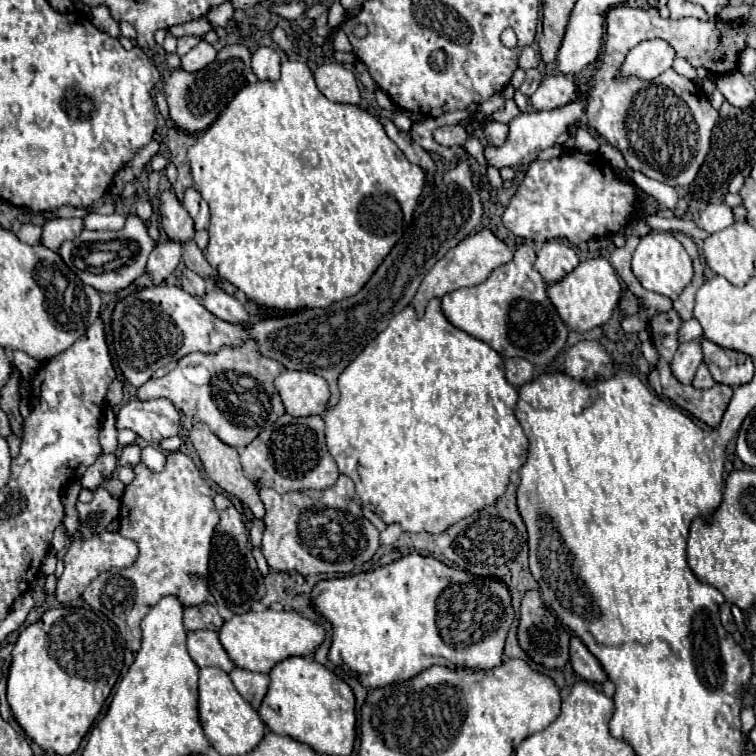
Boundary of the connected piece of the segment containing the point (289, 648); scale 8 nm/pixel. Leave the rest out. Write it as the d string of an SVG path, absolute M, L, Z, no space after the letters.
M266 608L264 612L246 612L240 616L232 616L228 622L224 622L218 634L224 650L238 668L246 668L252 672L270 672L272 666L282 662L284 658L314 654L316 648L322 644L326 630L324 626L304 618L294 610L276 612Z

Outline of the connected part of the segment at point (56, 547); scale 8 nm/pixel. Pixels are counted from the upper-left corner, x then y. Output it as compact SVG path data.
M61 524L55 529L53 538L50 543L52 552L58 553L63 550L67 545L67 538L68 536L66 535L66 529L64 525Z

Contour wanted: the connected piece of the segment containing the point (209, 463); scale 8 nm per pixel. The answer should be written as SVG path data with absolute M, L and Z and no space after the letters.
M196 422L196 424L194 424L194 428L192 428L192 432L190 432L190 440L192 440L192 444L194 444L194 448L196 448L196 452L198 452L200 460L202 460L202 466L204 466L204 470L208 472L208 476L210 476L222 490L226 490L228 494L232 494L232 496L236 496L240 502L244 502L244 504L252 510L252 514L254 514L256 518L264 518L264 504L262 504L262 500L258 498L258 488L256 488L252 482L248 482L248 478L244 478L236 448L224 444L216 434L210 432L210 428L208 428L204 422Z

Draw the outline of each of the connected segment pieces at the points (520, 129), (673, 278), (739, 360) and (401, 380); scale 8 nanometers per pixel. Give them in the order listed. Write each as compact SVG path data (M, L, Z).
M590 80L584 82L584 86L580 86L580 100L574 102L574 104L568 104L560 110L550 110L550 112L522 112L518 118L514 118L510 124L508 124L508 138L502 146L490 146L486 144L484 146L484 158L486 158L486 164L488 166L494 166L494 168L504 168L504 166L510 166L514 170L522 168L522 166L528 166L530 162L534 162L538 158L538 154L544 150L544 148L550 148L554 146L556 138L566 132L568 124L572 122L578 122L578 130L576 136L575 146L581 146L581 149L576 149L579 152L597 152L599 148L598 141L595 138L586 133L586 130L582 129L580 124L580 116L584 112L584 98L586 98L586 90L590 86Z
M652 232L640 238L640 244L632 256L632 272L646 290L676 300L692 282L692 258L670 232Z
M702 340L702 352L704 352L704 364L708 366L712 378L718 384L740 386L752 380L754 366L750 356L720 348L710 340Z
M440 298L432 299L426 306L426 314L422 318L416 318L416 312L412 304L408 304L402 312L398 312L386 330L382 330L358 356L350 366L340 374L338 386L340 386L340 400L334 408L328 408L324 412L324 422L326 422L326 446L332 458L338 464L340 474L346 474L354 480L358 498L362 504L378 514L386 524L400 524L402 530L406 532L430 532L430 534L440 534L448 526L468 518L470 514L482 510L484 506L490 506L504 494L508 482L510 482L510 472L518 470L526 462L526 450L528 450L528 440L524 436L524 430L516 418L516 404L518 404L518 390L506 382L502 358L496 350L492 350L486 342L480 342L472 338L470 334L458 330L448 322L448 318L442 312Z

